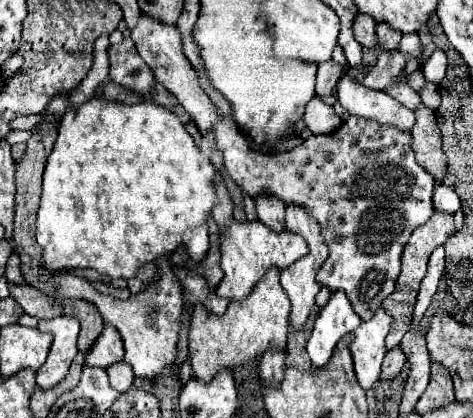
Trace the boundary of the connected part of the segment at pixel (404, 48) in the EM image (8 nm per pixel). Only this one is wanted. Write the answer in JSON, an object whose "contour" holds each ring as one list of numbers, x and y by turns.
{"contour":[[402,35,402,41,400,41,400,51,408,55,408,59,420,59,420,39,418,35]]}

